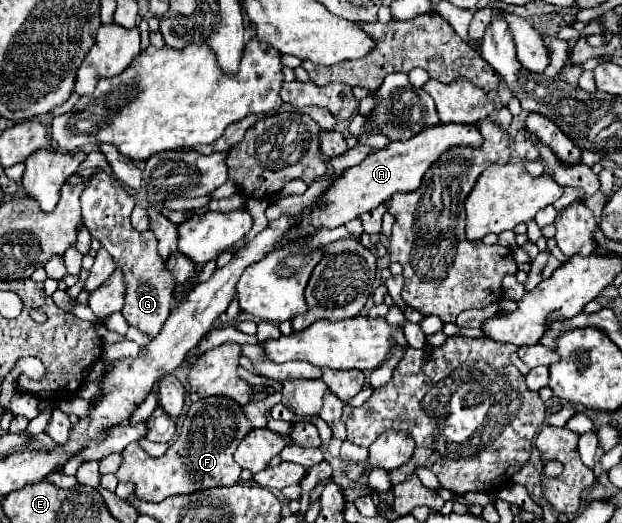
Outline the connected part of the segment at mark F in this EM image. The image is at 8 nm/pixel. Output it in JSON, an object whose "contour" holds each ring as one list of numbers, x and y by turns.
{"contour":[[210,396,208,402,198,400,190,404,178,440,172,442,164,456,148,456,136,442,132,442,124,448,124,452,120,452,122,464,116,476,120,482,132,482,136,496,144,502,162,502,168,496,192,494,216,486,232,486,238,482,242,472,232,454,250,430,250,420,234,400,218,396]]}

